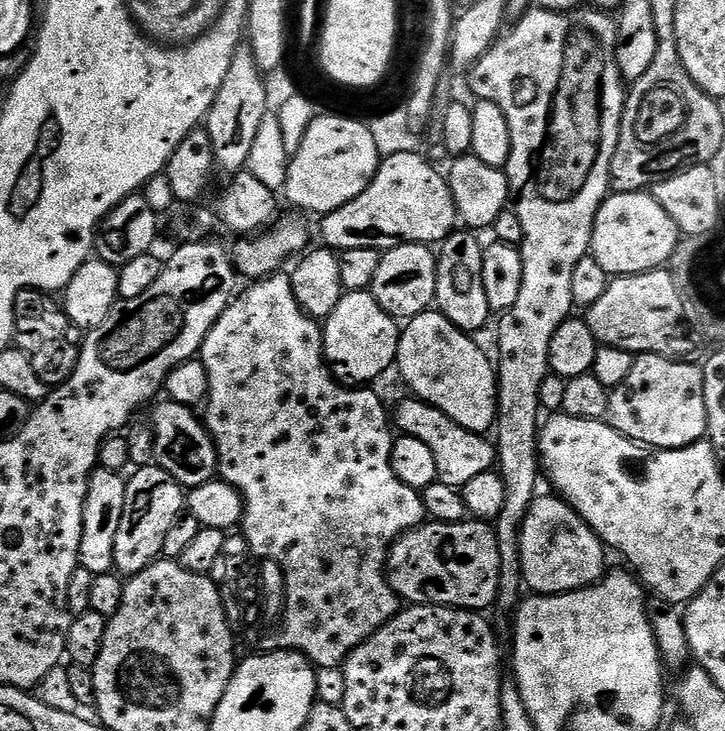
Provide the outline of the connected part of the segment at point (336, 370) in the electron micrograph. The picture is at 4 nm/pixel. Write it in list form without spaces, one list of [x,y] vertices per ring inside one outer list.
[[[371,291],[345,292],[344,297],[334,306],[334,314],[330,314],[323,321],[324,334],[324,358],[328,361],[328,367],[332,369],[333,376],[341,382],[347,382],[352,386],[368,386],[376,380],[389,367],[395,365],[398,346],[400,345],[401,325],[372,297]]]

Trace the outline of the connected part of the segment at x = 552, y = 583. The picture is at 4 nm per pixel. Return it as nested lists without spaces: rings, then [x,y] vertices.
[[[537,495],[535,502],[526,514],[526,522],[520,535],[520,561],[524,571],[524,582],[533,593],[541,596],[556,596],[559,592],[577,592],[580,588],[588,588],[604,579],[604,552],[606,545],[600,541],[598,534],[584,521],[576,511],[559,495]]]

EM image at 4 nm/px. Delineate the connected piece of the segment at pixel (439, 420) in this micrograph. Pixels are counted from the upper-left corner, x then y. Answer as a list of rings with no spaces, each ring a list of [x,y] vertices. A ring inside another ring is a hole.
[[[411,399],[402,401],[396,412],[394,408],[394,424],[397,429],[400,427],[403,435],[418,438],[418,442],[424,443],[432,451],[434,463],[438,466],[436,479],[439,483],[462,490],[470,478],[491,472],[497,467],[496,445],[487,435],[466,430],[466,426],[458,426],[454,418],[442,414],[442,410],[425,400]]]

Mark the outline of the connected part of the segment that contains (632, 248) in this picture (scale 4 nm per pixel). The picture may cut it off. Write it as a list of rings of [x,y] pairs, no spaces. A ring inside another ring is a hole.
[[[647,191],[617,192],[609,195],[598,210],[590,252],[602,262],[602,270],[606,270],[609,277],[633,276],[665,267],[681,240],[681,233],[670,214],[666,214]]]

